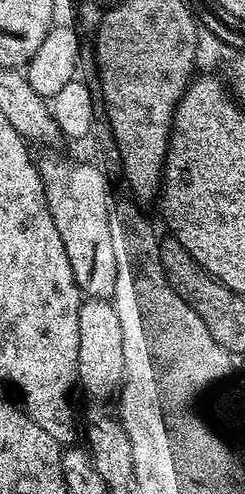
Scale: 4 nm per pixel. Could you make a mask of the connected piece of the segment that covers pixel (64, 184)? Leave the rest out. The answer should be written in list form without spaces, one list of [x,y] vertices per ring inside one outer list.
[[[54,149],[47,151],[50,152],[43,159],[37,160],[38,172],[52,213],[52,221],[56,221],[60,241],[64,241],[64,249],[68,253],[68,265],[72,265],[72,277],[76,277],[76,285],[86,299],[113,300],[116,289],[116,252],[112,250],[112,232],[108,226],[112,198],[110,199],[109,193],[106,192],[107,176],[100,169],[88,163],[81,163],[69,154],[57,155]]]

